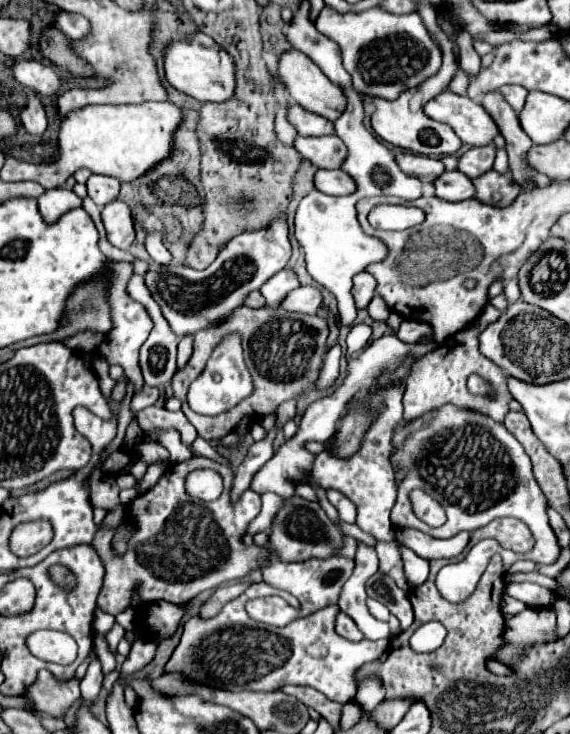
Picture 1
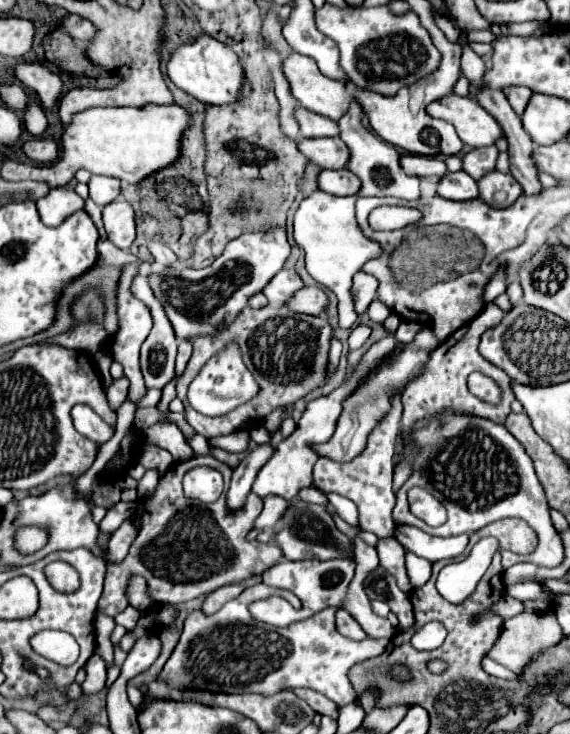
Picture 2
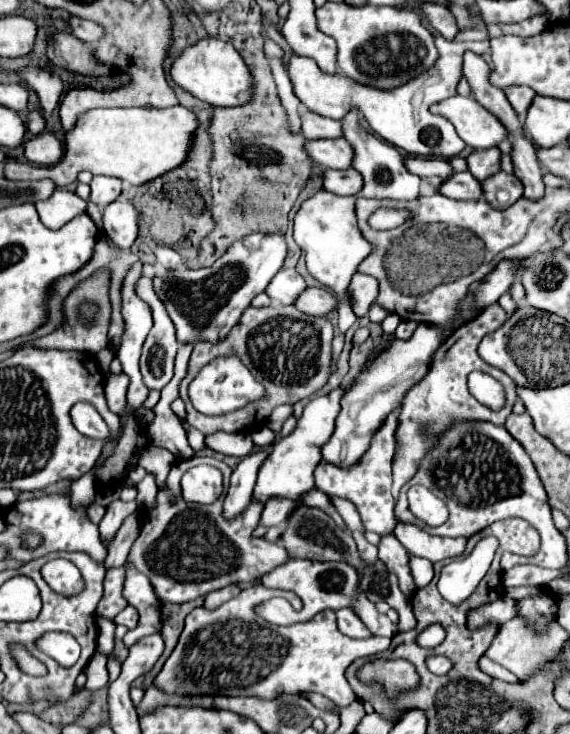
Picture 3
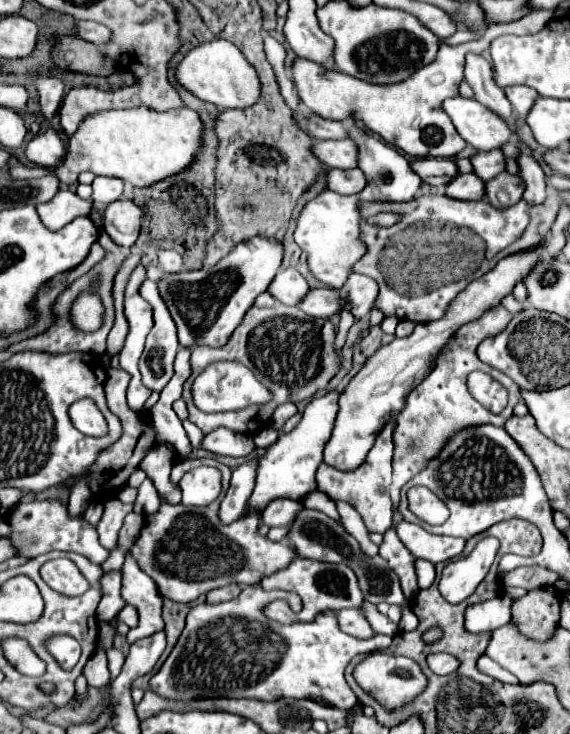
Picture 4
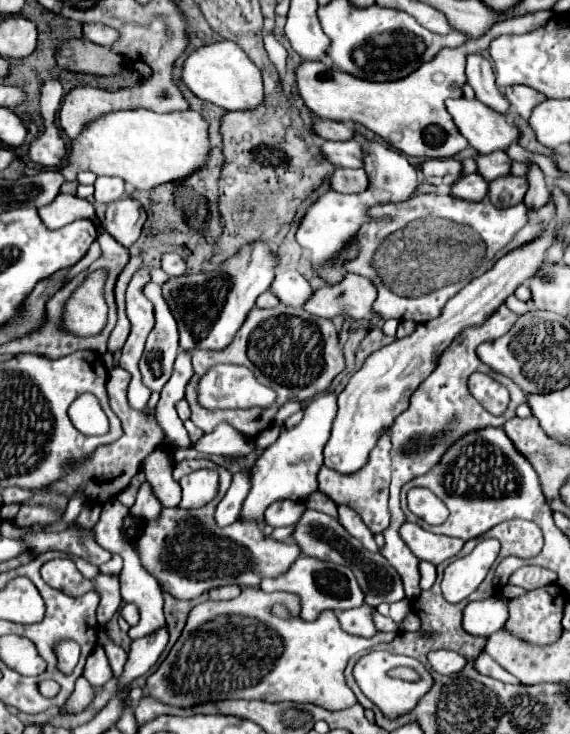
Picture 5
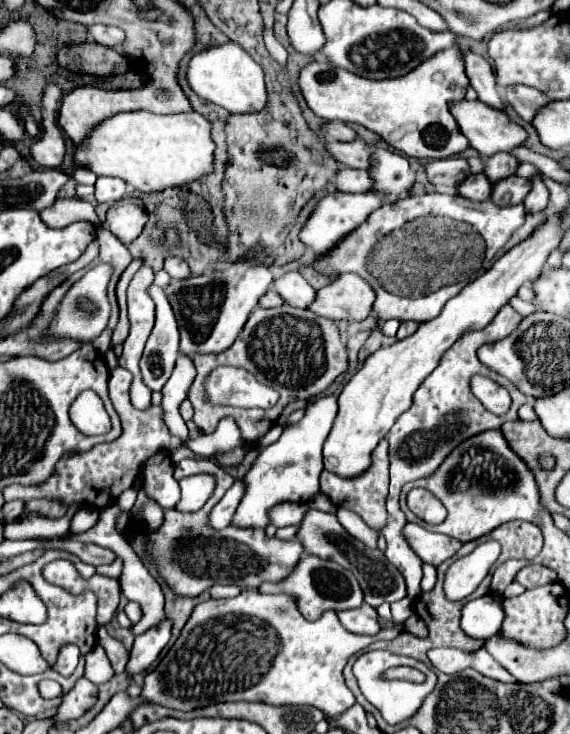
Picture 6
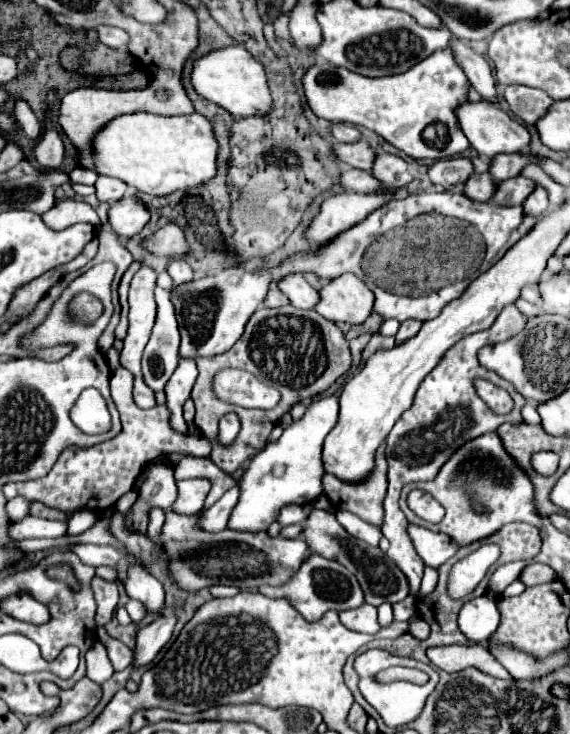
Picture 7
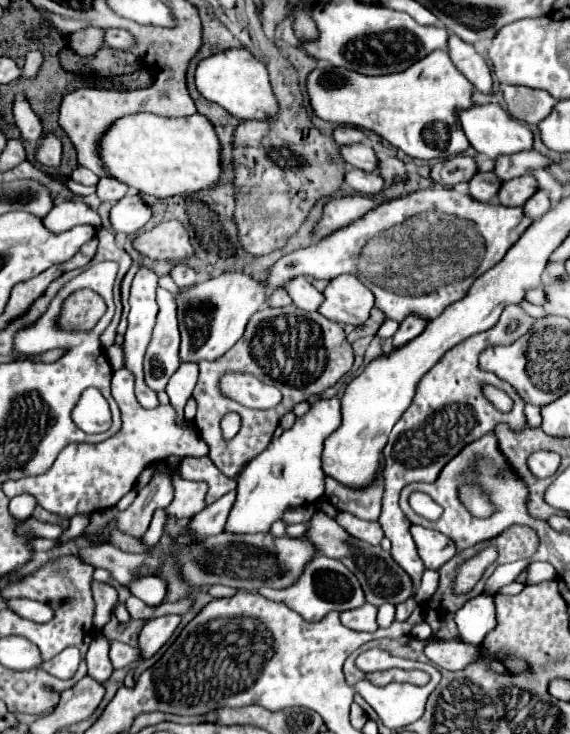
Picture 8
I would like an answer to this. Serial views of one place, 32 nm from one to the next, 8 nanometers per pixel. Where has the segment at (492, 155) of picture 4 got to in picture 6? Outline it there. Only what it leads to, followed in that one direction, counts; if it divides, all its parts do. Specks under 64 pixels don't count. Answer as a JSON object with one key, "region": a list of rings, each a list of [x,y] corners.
{"region":[[[496,154],[496,156],[490,156],[486,158],[486,170],[484,174],[496,182],[496,180],[504,180],[504,178],[510,178],[516,174],[516,168],[518,168],[518,158],[514,158],[512,154]]]}

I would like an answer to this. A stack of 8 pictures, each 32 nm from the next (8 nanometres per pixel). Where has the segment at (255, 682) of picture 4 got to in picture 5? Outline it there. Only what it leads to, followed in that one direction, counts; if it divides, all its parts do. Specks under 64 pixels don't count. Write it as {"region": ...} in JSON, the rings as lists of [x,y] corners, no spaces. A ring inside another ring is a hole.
{"region":[[[244,588],[242,594],[238,598],[232,598],[232,600],[206,600],[198,606],[192,608],[190,616],[188,616],[188,622],[178,638],[178,642],[172,646],[170,654],[164,658],[164,662],[158,666],[156,672],[152,672],[148,678],[146,678],[146,694],[160,700],[162,704],[168,704],[168,706],[180,706],[180,708],[192,708],[196,704],[204,704],[204,702],[216,702],[216,700],[264,700],[264,702],[294,702],[294,704],[316,704],[324,710],[330,710],[330,712],[336,712],[336,710],[342,710],[342,708],[348,708],[352,704],[356,704],[356,696],[352,694],[352,690],[346,686],[344,682],[344,668],[346,668],[346,662],[360,650],[368,650],[372,648],[374,644],[378,642],[390,642],[398,632],[378,632],[376,636],[372,638],[362,638],[362,636],[352,636],[348,632],[344,632],[340,628],[340,622],[336,618],[334,612],[322,612],[318,616],[316,622],[306,622],[302,618],[298,618],[298,598],[294,594],[288,594],[288,592],[272,592],[272,594],[266,594],[262,592],[260,588]],[[276,604],[282,604],[286,606],[286,610],[290,612],[292,618],[272,618],[272,606]]]}

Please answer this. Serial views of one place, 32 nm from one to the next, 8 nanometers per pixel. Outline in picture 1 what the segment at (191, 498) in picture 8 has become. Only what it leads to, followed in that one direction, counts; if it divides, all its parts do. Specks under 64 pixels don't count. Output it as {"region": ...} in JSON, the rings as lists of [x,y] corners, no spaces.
{"region":[[[214,470],[190,472],[190,476],[186,476],[186,492],[188,496],[212,502],[222,494],[222,476]]]}

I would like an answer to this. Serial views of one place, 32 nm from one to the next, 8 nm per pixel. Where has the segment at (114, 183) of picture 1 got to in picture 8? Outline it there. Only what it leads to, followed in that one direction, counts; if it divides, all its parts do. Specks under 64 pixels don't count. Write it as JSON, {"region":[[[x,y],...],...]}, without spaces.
{"region":[[[104,178],[98,182],[96,188],[98,188],[96,194],[100,196],[100,200],[108,200],[108,202],[118,202],[128,194],[128,186],[116,178]]]}

